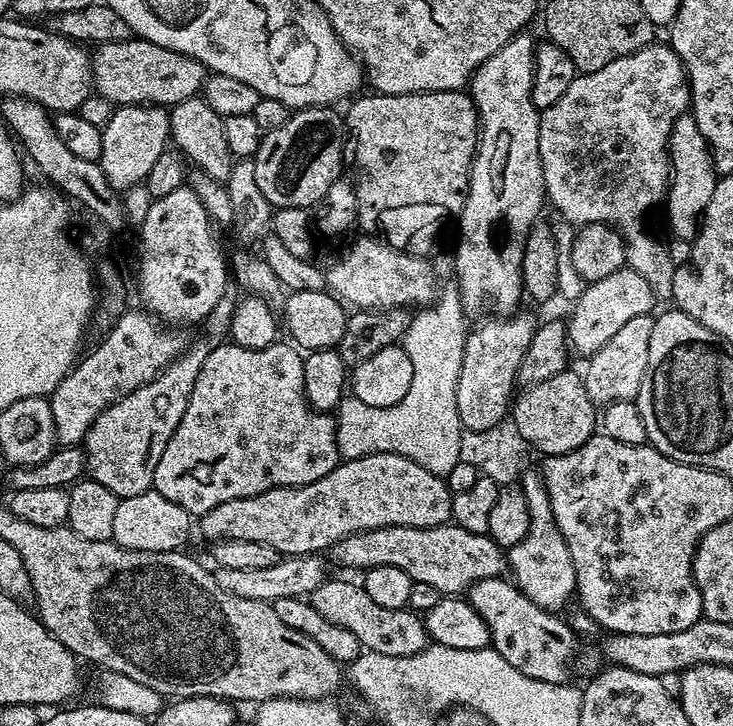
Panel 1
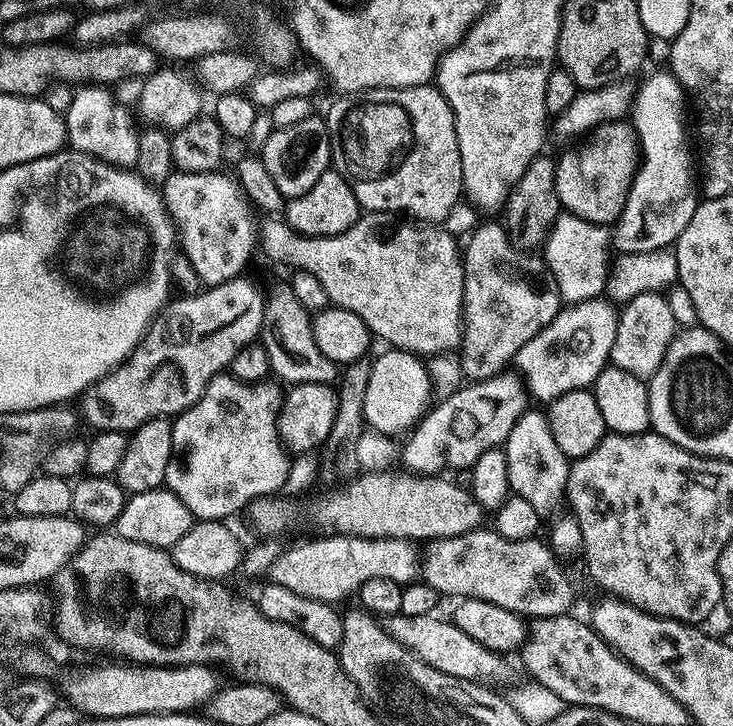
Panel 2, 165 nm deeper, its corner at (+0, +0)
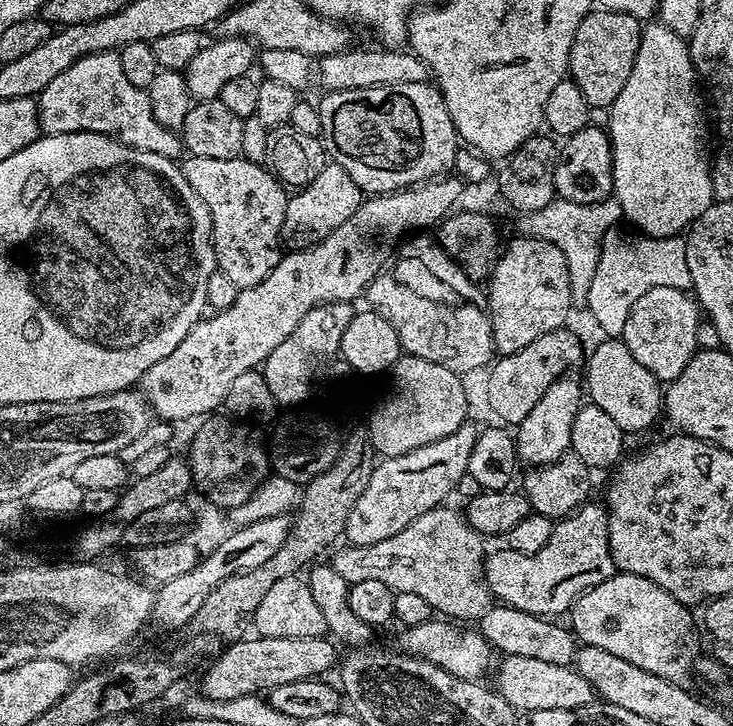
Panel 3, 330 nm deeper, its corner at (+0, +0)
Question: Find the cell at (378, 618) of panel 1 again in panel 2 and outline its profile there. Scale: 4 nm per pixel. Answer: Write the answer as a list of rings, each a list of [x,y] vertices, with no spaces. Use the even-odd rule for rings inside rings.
[[[394,615],[385,619],[387,632],[396,642],[410,649],[419,660],[434,666],[442,673],[450,674],[461,680],[484,680],[496,670],[497,655],[482,646],[468,634],[457,628],[449,619],[438,618],[439,615]]]

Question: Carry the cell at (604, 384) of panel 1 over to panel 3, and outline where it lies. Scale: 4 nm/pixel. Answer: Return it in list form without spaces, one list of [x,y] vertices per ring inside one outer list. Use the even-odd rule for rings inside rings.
[[[662,286],[642,294],[630,310],[624,327],[624,345],[661,382],[671,382],[686,370],[698,351],[698,326],[702,323],[702,309],[685,290]]]

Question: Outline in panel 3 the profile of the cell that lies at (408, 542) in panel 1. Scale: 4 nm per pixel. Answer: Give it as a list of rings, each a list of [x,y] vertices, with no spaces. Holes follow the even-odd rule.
[[[586,502],[563,520],[553,523],[550,542],[538,550],[538,554],[518,554],[506,546],[500,546],[497,552],[489,551],[484,557],[484,583],[488,591],[499,603],[517,608],[526,614],[545,618],[560,618],[575,604],[576,599],[586,590],[606,582],[606,578],[616,575],[618,569],[608,553],[608,513],[605,505]]]

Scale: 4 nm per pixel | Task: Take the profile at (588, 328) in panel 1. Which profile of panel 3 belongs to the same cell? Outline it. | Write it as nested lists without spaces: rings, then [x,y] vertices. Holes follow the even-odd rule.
[[[567,327],[555,328],[550,334],[542,334],[542,338],[534,338],[530,346],[522,346],[509,356],[500,356],[487,369],[488,375],[488,408],[497,416],[497,421],[508,426],[515,426],[534,410],[538,398],[550,390],[555,380],[565,375],[567,368],[572,368],[576,363],[583,361],[586,348],[580,345],[580,340],[574,333],[568,332]],[[497,363],[497,364],[496,364]],[[496,364],[496,365],[495,365]],[[505,420],[505,421],[504,421]]]

